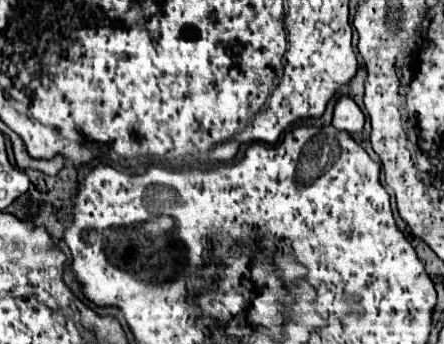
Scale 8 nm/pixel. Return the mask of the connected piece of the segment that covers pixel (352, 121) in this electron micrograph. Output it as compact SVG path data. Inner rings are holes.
M349 96L339 98L335 104L335 112L333 112L333 126L337 130L345 130L353 134L353 132L361 132L363 124L365 124L365 116L355 104L355 100Z

